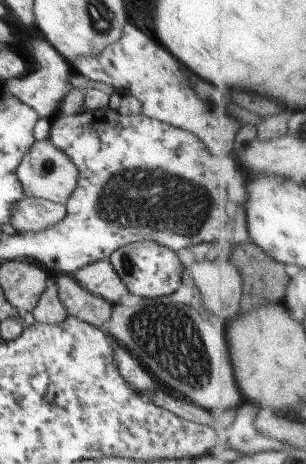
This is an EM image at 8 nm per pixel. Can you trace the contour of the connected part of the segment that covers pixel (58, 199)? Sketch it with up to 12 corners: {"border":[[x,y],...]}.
{"border":[[48,140],[17,165],[27,198],[64,205],[78,170]]}

